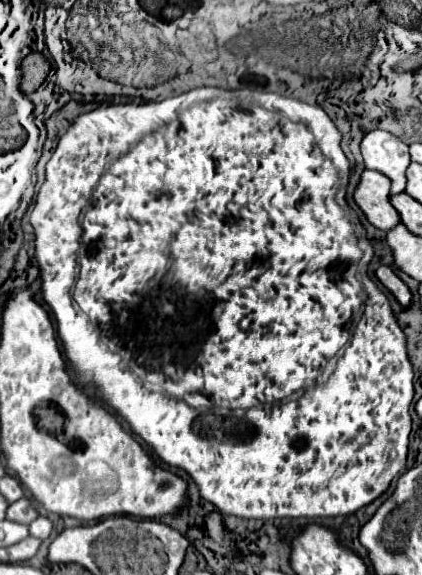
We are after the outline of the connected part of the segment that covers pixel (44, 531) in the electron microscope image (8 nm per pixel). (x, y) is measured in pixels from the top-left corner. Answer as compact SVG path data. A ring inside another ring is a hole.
M38 517L32 525L30 525L30 535L38 537L38 539L46 539L50 537L50 533L54 531L54 523L48 517Z

